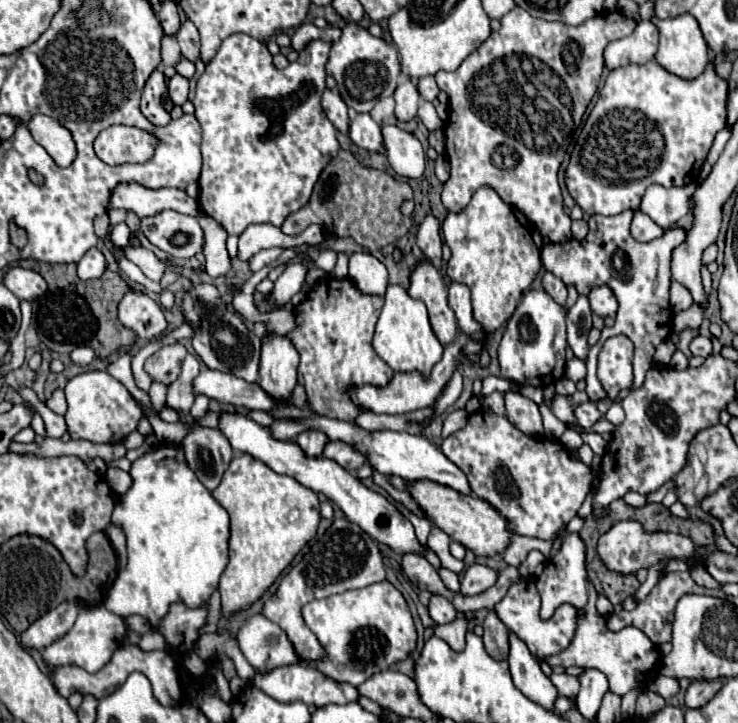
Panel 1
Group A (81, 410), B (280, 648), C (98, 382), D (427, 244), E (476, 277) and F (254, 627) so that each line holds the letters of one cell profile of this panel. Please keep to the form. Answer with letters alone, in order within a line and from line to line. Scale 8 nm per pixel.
A C
B F
D
E

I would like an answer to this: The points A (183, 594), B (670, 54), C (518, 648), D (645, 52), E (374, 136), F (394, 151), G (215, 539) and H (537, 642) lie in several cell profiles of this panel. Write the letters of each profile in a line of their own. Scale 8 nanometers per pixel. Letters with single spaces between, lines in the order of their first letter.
A G
B
C
D
E
F
H

